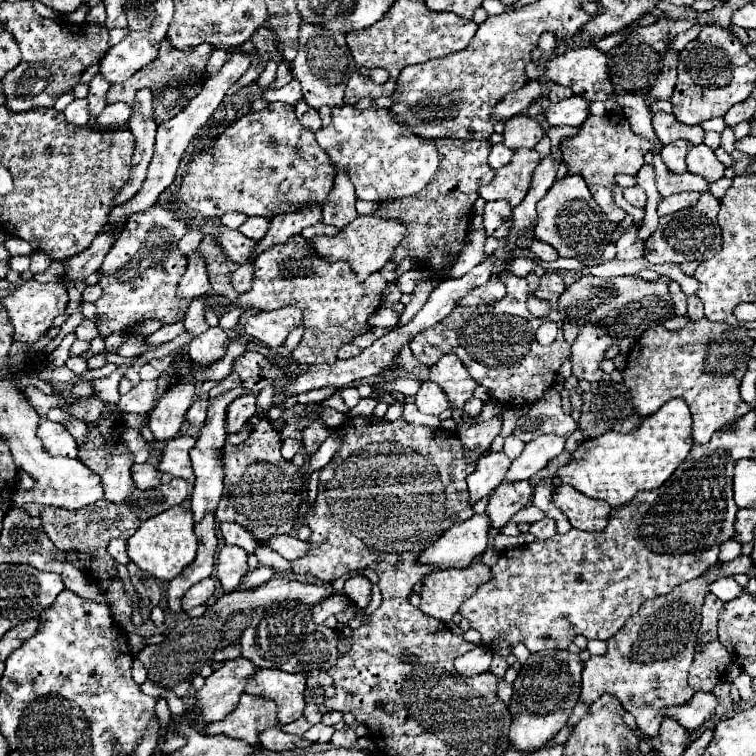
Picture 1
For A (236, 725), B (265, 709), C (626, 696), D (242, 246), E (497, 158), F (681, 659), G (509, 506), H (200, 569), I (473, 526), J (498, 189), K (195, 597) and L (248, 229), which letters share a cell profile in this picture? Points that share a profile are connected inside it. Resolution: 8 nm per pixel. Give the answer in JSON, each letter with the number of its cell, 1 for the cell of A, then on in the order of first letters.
{"A":1,"B":1,"C":2,"D":3,"E":4,"F":2,"G":5,"H":6,"I":7,"J":8,"K":9,"L":10}

